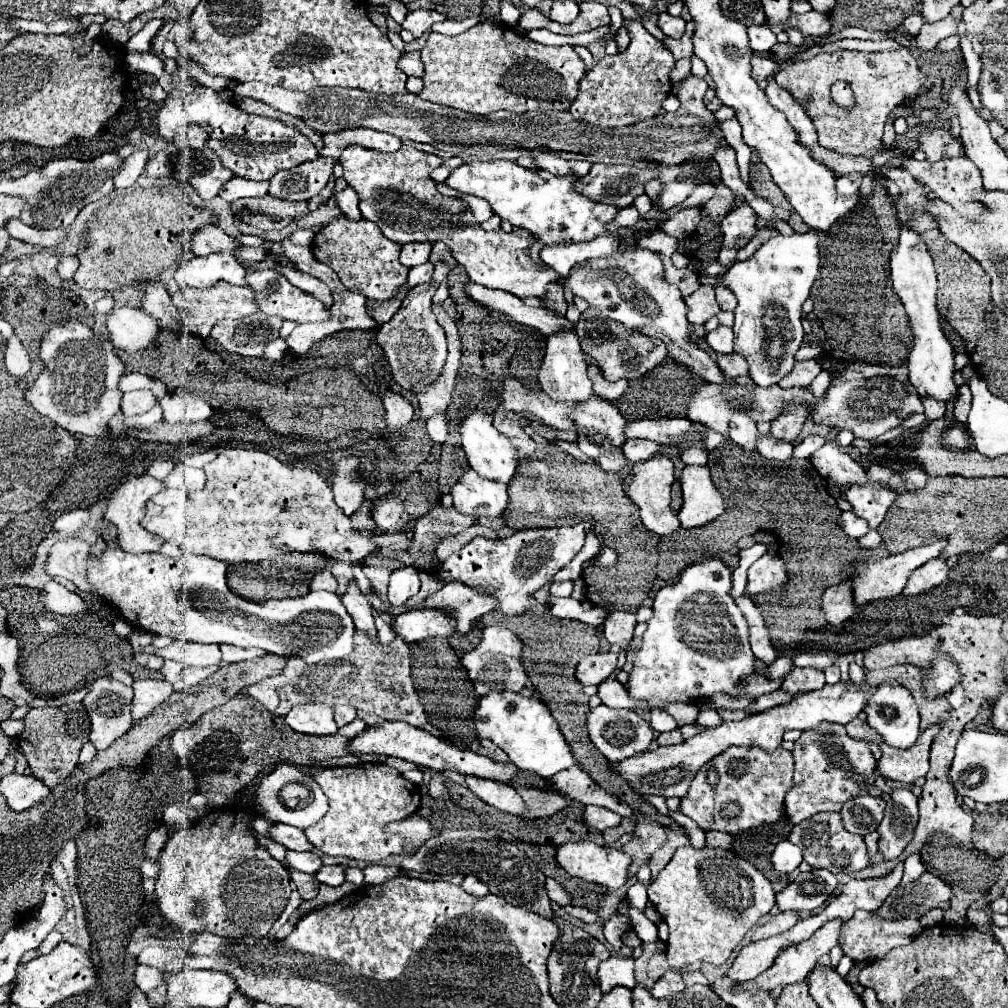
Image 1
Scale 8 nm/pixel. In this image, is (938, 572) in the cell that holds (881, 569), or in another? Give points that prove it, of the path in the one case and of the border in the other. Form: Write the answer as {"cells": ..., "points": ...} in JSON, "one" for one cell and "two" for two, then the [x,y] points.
{"cells":"two","points":[[902,593],[908,583],[910,574],[916,568],[919,568],[932,558],[941,557]]}

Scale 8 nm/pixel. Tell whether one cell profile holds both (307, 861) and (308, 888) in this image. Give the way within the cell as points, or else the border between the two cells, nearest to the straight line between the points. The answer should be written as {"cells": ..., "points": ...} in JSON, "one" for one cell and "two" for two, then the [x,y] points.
{"cells":"two","points":[[287,866],[289,866],[290,868],[295,868],[297,871],[310,874],[310,876],[315,876]]}

